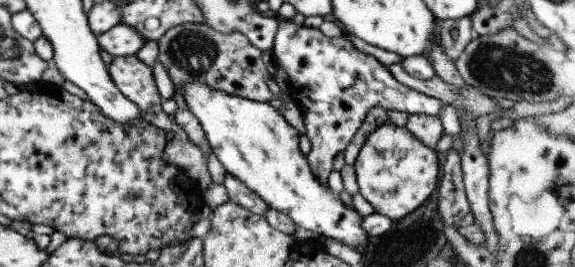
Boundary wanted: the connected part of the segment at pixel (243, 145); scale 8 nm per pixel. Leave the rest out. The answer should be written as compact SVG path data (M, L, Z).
M200 82L186 83L182 93L224 169L258 194L268 206L288 215L297 226L319 233L322 239L332 238L352 247L368 244L368 233L360 225L362 215L346 207L338 194L316 179L307 157L300 152L299 131L276 107L228 95Z

